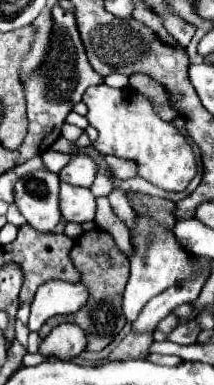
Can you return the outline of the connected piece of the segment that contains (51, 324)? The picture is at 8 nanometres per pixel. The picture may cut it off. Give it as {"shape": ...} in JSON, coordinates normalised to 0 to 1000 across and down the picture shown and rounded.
{"shape":[[[416,600],[379,621],[350,626],[350,636],[332,647],[332,673],[341,673],[350,694],[379,704],[379,735],[416,751],[416,782],[341,818],[285,818],[285,823],[229,829],[192,849],[182,870],[220,875],[285,839],[350,839],[407,870],[407,912],[472,912],[537,881],[537,870],[584,844],[584,829],[565,813],[565,787],[575,787],[575,751],[584,751],[584,735],[603,719],[603,678],[584,678],[565,647],[547,647],[537,626],[509,610],[453,610],[453,600]]]}

